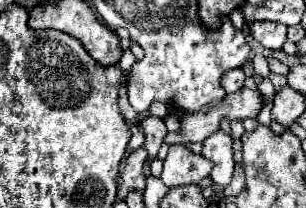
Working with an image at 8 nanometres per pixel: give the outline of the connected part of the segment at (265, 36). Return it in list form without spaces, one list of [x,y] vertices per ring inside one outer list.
[[[255,21],[249,25],[253,37],[271,51],[281,51],[283,43],[287,41],[287,25],[275,21]]]

